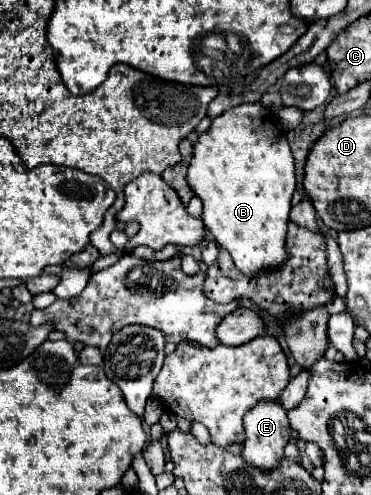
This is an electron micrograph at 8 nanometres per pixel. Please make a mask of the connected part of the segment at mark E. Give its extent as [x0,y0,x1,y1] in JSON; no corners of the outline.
[244,399,290,469]

